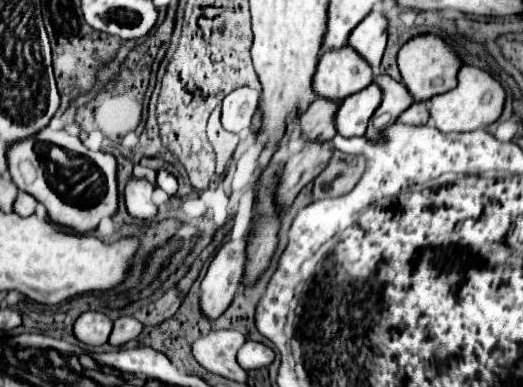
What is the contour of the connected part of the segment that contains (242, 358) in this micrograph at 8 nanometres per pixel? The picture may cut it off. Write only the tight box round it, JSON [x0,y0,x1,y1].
[237,341,275,369]

